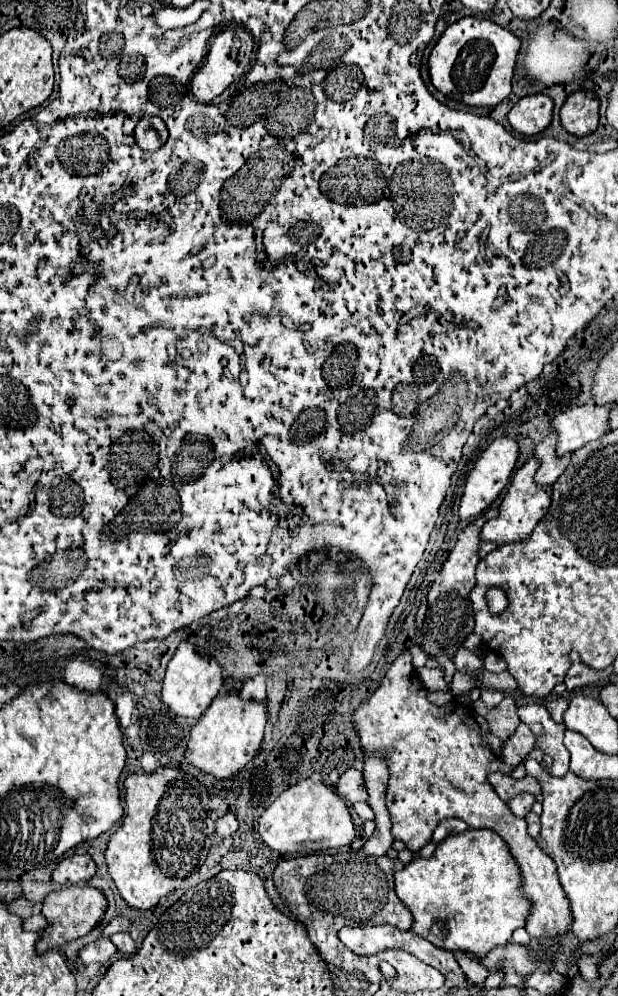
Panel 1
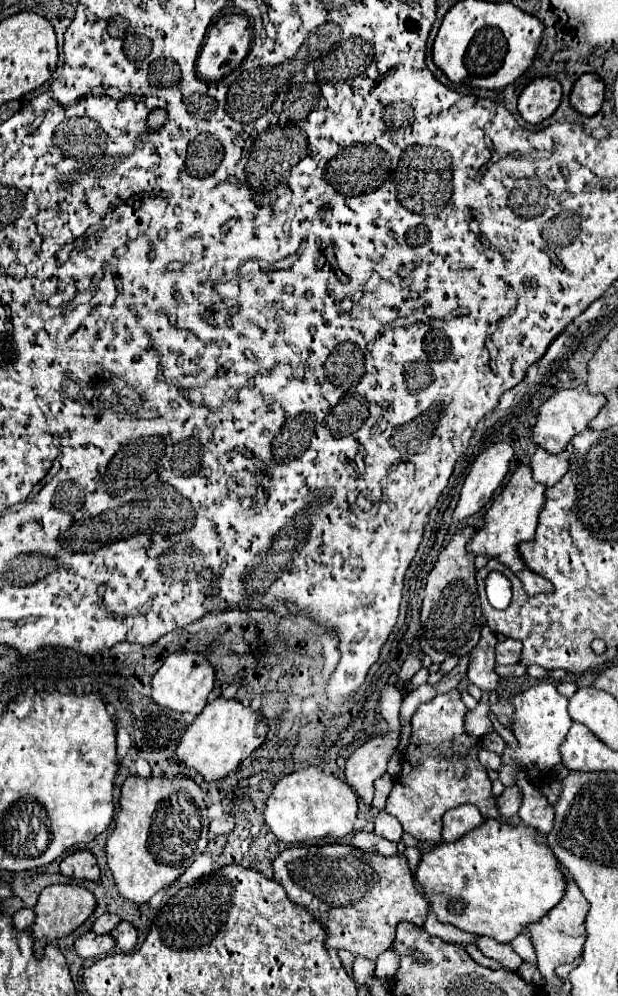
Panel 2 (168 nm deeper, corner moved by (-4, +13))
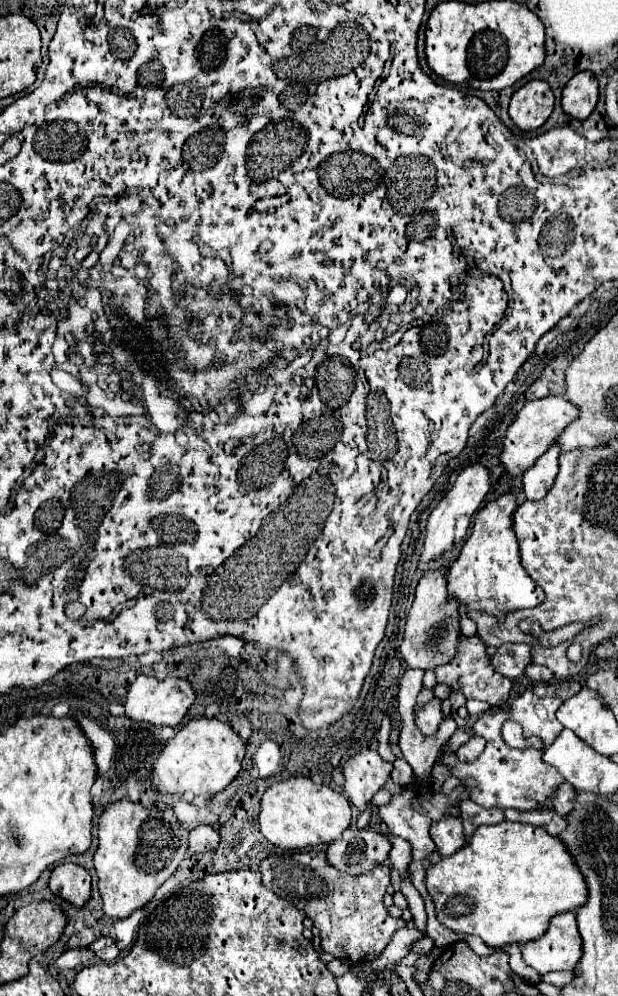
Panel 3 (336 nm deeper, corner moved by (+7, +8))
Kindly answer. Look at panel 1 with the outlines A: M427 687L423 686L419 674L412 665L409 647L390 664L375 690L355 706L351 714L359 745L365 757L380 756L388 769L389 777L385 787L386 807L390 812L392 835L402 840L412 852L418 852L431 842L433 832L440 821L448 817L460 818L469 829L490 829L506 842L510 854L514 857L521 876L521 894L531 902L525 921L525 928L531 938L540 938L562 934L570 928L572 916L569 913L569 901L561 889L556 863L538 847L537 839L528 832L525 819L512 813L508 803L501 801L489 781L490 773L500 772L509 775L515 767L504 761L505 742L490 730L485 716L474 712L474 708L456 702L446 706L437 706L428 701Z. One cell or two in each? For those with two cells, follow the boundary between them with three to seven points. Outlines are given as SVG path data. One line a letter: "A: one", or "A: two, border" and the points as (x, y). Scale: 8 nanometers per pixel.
A: one

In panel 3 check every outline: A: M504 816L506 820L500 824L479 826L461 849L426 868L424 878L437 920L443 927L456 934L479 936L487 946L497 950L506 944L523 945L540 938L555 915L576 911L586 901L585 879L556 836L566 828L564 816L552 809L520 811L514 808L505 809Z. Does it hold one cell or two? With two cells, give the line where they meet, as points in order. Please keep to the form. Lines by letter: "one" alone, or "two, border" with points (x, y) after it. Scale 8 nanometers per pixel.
A: two, border (506, 819), (541, 826), (549, 834), (555, 835)

